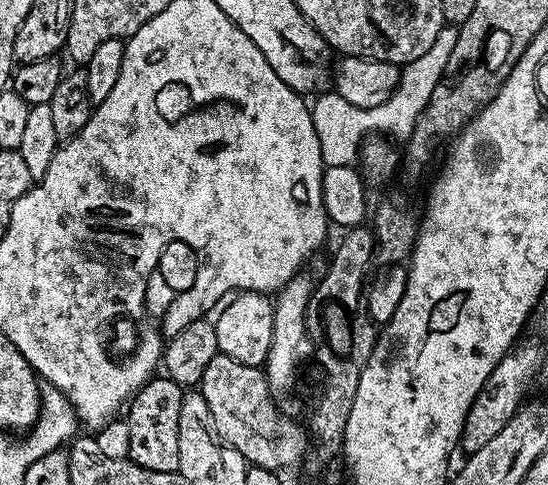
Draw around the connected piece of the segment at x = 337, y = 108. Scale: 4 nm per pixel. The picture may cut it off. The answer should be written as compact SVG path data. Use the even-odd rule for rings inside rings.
M443 26L436 34L436 42L430 49L420 54L412 63L401 69L396 90L380 106L357 108L340 98L338 92L325 91L315 97L311 112L317 137L320 138L321 158L325 167L354 164L359 157L364 139L369 134L385 134L407 139L415 128L415 122L427 108L436 86L443 83L444 74L448 72L448 58L452 58L452 49L456 46L457 27Z

